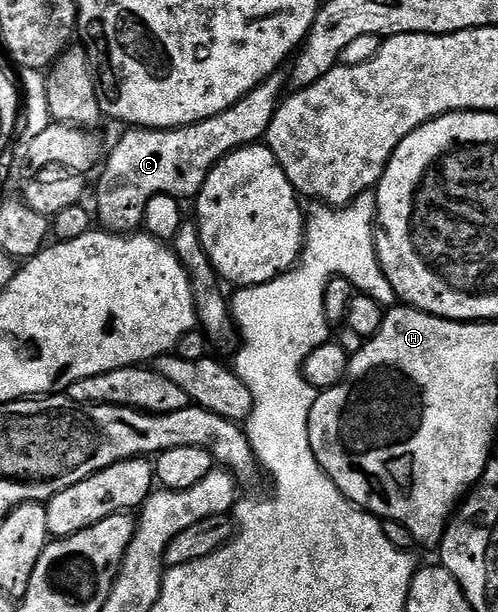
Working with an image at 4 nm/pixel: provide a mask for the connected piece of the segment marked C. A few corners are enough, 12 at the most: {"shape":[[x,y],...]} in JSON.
{"shape":[[269,77],[180,129],[126,128],[100,170],[96,224],[132,235],[164,193],[196,198],[228,153],[264,138]]}

